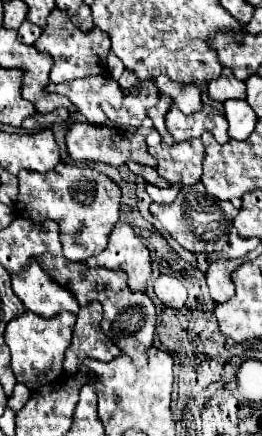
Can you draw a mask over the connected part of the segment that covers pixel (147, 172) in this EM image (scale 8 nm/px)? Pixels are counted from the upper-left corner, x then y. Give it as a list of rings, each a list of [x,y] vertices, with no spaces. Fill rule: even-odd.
[[[127,162],[127,166],[129,166],[129,170],[131,170],[133,174],[143,176],[149,184],[155,184],[155,186],[159,186],[159,188],[167,188],[167,186],[169,186],[167,182],[163,182],[163,178],[159,178],[157,170],[151,168],[151,166],[141,166],[141,164],[135,164],[135,162]]]

